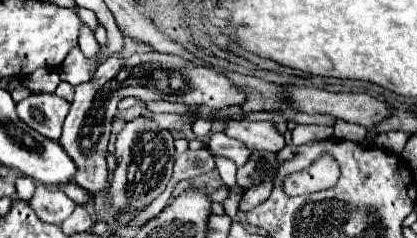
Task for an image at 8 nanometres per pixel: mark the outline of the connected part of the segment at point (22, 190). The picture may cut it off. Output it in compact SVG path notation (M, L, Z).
M18 177L18 179L16 179L18 197L20 197L24 203L30 205L30 199L32 199L32 195L34 195L34 189L36 189L36 185L34 185L34 181L32 181L30 177Z

